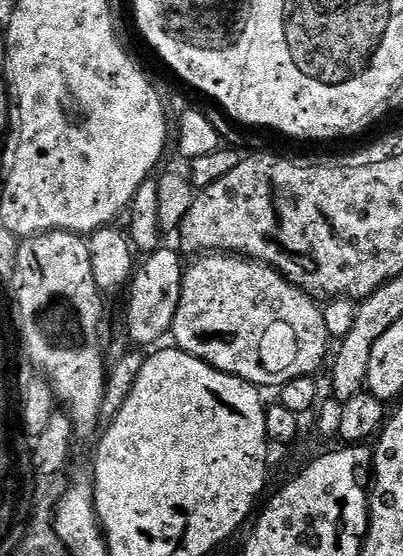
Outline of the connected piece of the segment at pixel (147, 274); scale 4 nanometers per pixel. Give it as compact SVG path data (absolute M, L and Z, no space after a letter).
M161 249L149 254L144 259L145 263L135 268L134 274L130 280L130 290L128 295L128 335L133 339L133 344L139 345L141 348L148 349L159 341L163 335L167 336L172 329L172 323L178 313L178 305L182 297L182 289L184 288L185 264L180 264L180 255L176 251L167 251Z

